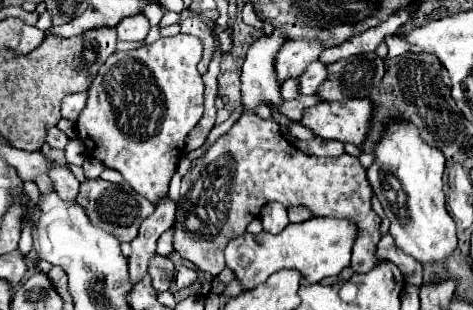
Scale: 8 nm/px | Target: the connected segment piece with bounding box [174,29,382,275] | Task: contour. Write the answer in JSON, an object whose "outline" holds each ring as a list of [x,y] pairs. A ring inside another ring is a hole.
{"outline":[[[274,29],[272,35],[262,35],[248,47],[242,65],[242,115],[202,157],[192,161],[190,171],[182,177],[174,249],[198,269],[218,275],[226,267],[222,253],[226,243],[246,233],[248,223],[258,217],[266,203],[278,201],[284,207],[304,205],[320,217],[346,217],[356,221],[360,233],[354,243],[350,267],[356,273],[368,273],[380,263],[376,245],[380,241],[382,219],[372,211],[372,187],[358,157],[348,153],[340,157],[306,155],[282,137],[279,124],[256,115],[256,107],[264,103],[270,107],[282,105],[274,59],[286,41],[286,35]]]}

